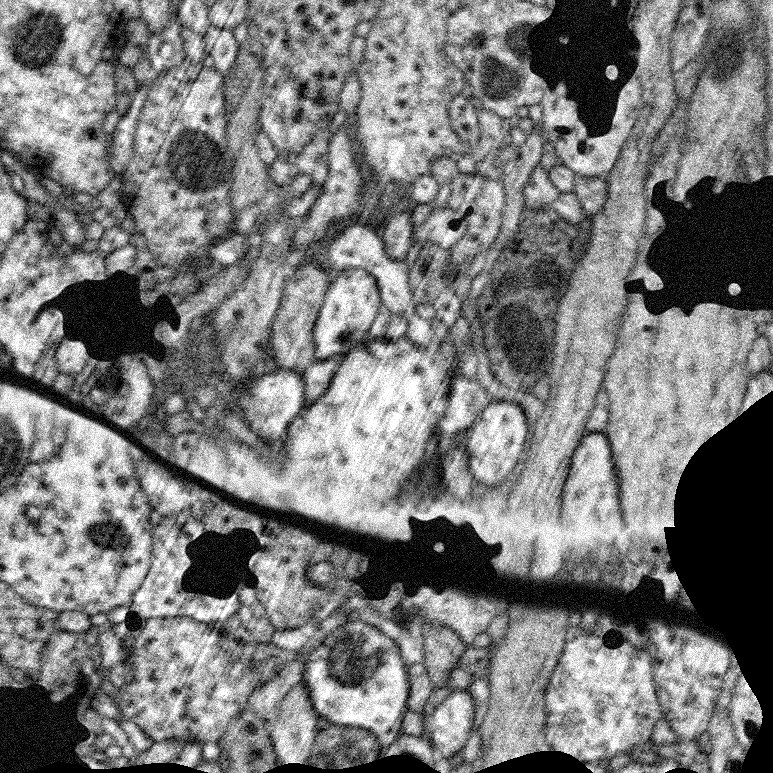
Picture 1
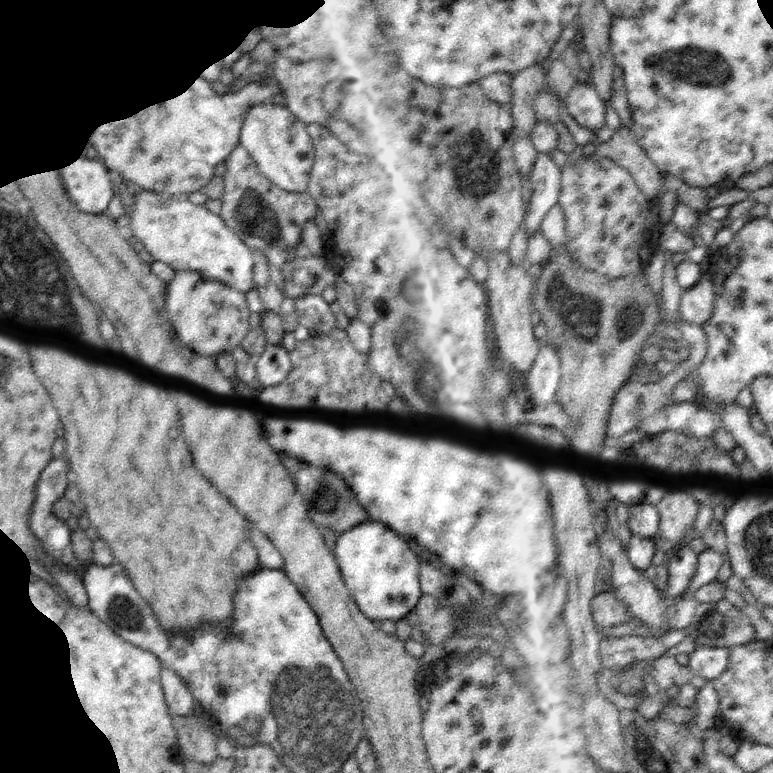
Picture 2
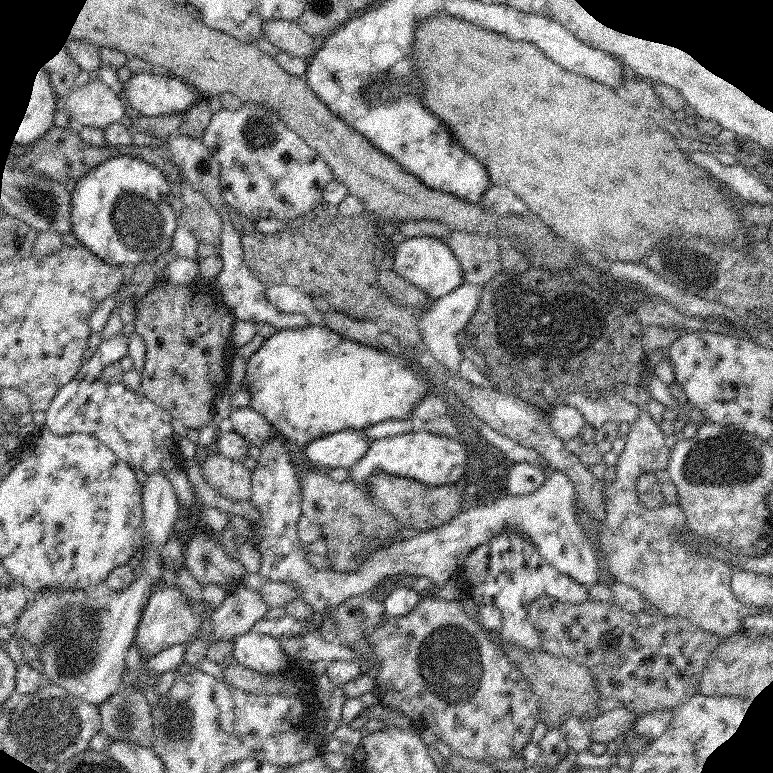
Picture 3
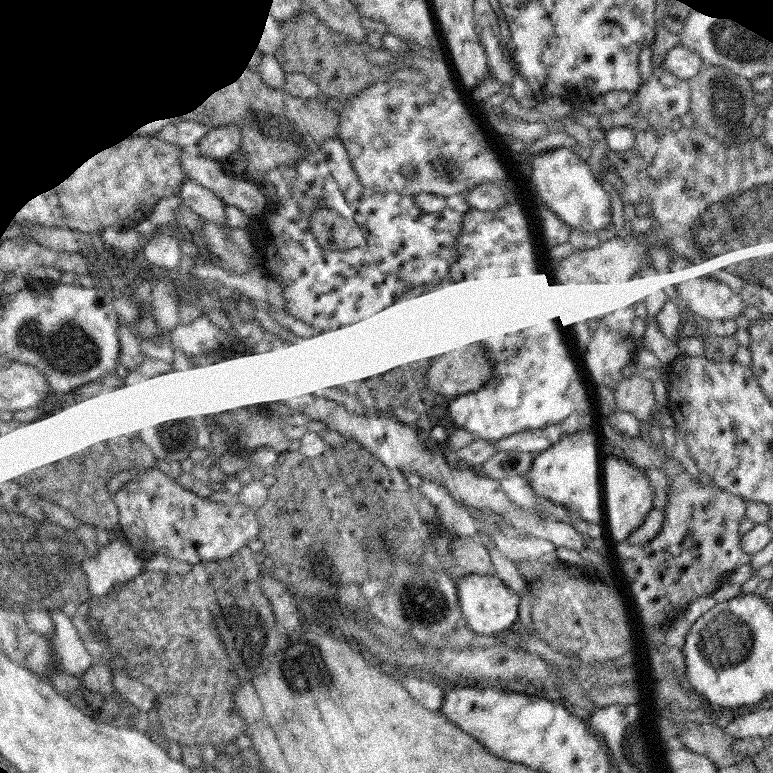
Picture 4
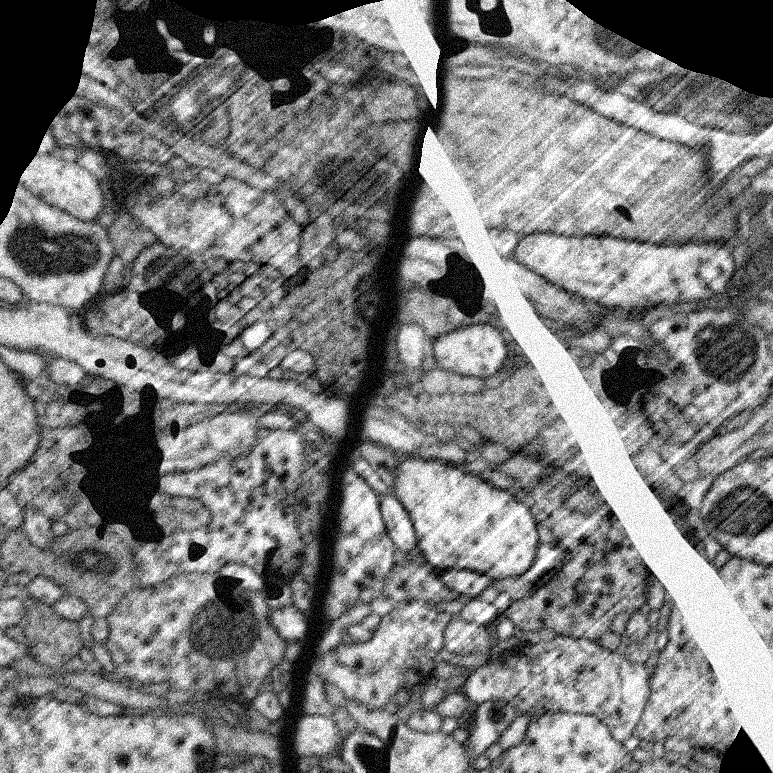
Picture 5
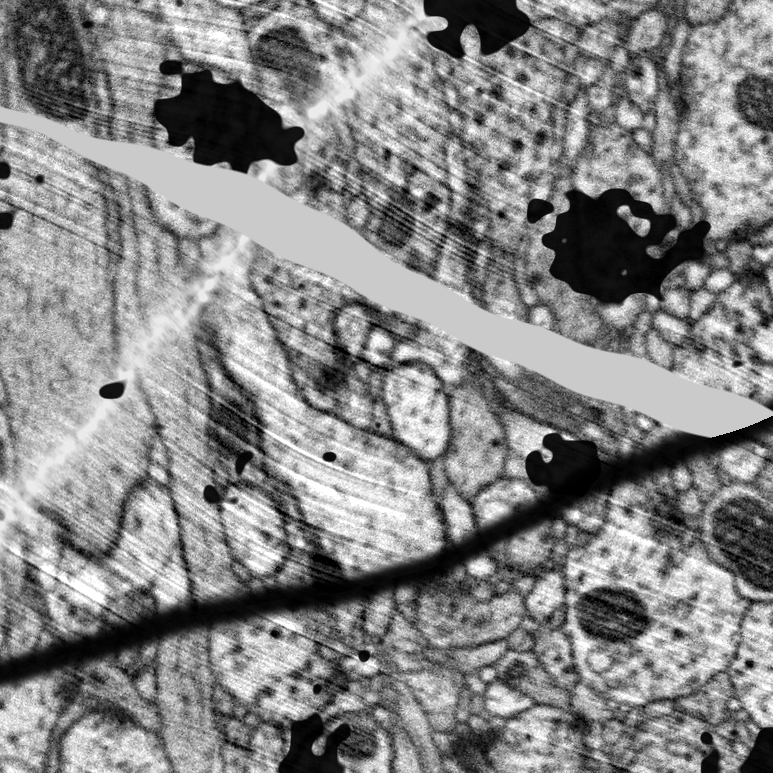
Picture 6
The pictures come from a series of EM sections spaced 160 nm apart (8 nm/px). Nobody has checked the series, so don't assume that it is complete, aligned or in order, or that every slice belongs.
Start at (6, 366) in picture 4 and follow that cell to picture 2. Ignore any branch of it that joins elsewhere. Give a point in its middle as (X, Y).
(189, 237)

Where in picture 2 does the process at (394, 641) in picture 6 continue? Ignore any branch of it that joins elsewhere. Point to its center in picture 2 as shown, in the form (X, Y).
(615, 651)

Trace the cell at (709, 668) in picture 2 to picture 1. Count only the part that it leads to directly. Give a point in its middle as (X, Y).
(178, 541)

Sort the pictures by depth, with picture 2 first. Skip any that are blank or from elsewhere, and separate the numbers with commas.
2, 6, 1, 3, 5, 4

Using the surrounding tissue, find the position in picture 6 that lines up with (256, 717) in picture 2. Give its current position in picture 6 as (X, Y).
(90, 611)

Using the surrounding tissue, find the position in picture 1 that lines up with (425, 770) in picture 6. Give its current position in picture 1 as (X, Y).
(288, 690)

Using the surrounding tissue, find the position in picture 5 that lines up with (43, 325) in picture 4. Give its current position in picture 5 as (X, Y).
(36, 245)

